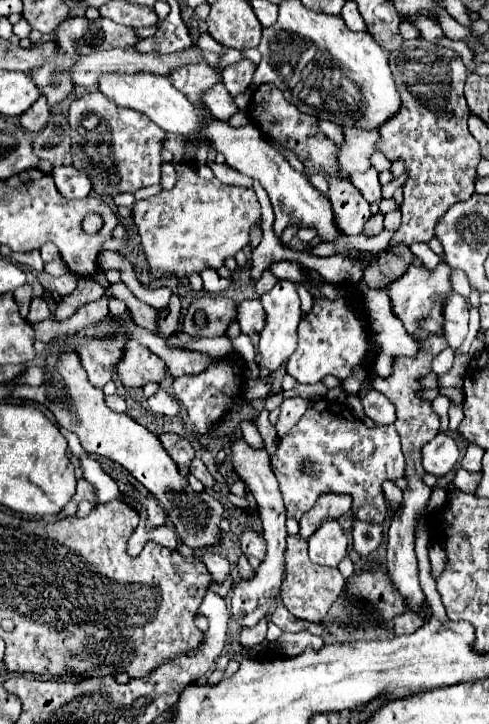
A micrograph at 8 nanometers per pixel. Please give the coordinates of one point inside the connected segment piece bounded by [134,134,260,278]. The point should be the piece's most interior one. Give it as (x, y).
(199, 223)

